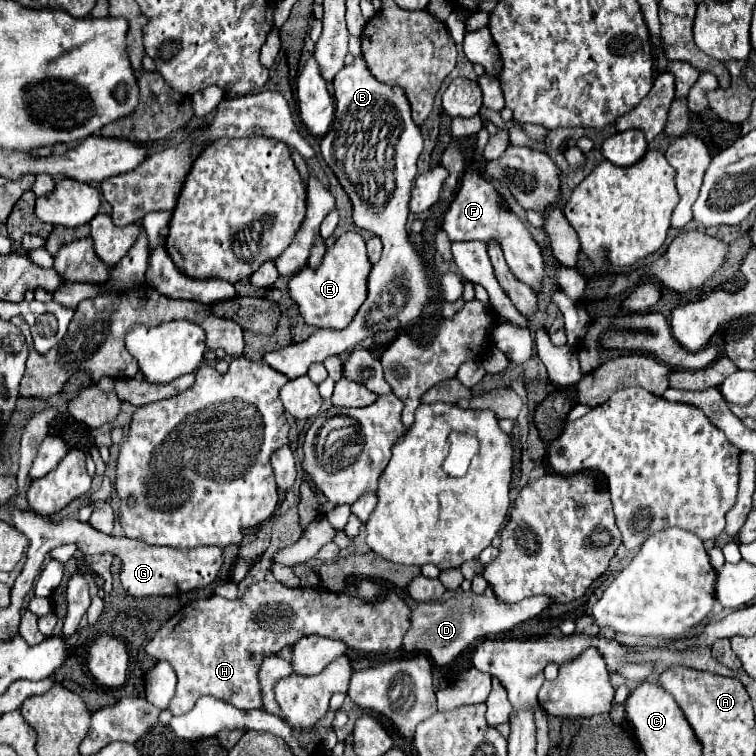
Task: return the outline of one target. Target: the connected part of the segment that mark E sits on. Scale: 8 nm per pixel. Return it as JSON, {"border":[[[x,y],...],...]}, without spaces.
{"border":[[[350,231],[336,239],[332,247],[328,247],[322,263],[316,269],[310,269],[308,265],[302,267],[286,287],[286,295],[298,305],[302,319],[312,327],[332,327],[340,329],[346,327],[360,309],[360,305],[366,299],[366,279],[372,265],[366,255],[366,243],[364,239]]]}

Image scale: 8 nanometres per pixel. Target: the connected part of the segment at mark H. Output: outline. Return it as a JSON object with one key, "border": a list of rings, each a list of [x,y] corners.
{"border":[[[258,581],[252,583],[240,599],[228,601],[217,595],[198,599],[186,605],[182,611],[178,611],[170,621],[166,621],[156,635],[148,643],[148,655],[160,661],[168,661],[178,677],[176,695],[170,703],[172,715],[184,715],[194,707],[194,703],[202,695],[212,695],[216,699],[222,699],[226,703],[232,703],[240,711],[250,709],[264,709],[262,703],[262,691],[258,681],[258,667],[266,655],[278,655],[284,647],[292,647],[298,639],[306,635],[324,635],[324,637],[336,637],[348,643],[352,649],[360,651],[376,651],[376,653],[388,653],[402,647],[402,637],[410,627],[410,607],[392,591],[382,593],[382,599],[376,599],[376,603],[366,603],[358,599],[354,593],[332,593],[332,591],[320,591],[316,587],[286,587],[278,581]]]}

